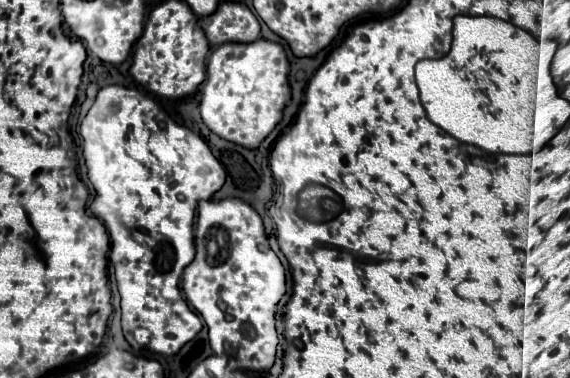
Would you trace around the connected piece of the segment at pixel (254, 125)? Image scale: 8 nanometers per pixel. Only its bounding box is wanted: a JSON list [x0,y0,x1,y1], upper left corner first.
[201,38,291,148]

